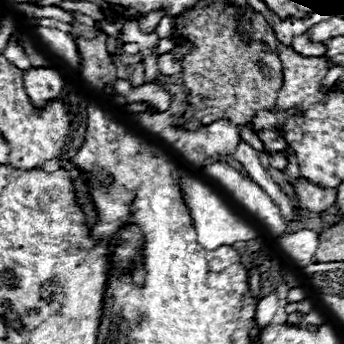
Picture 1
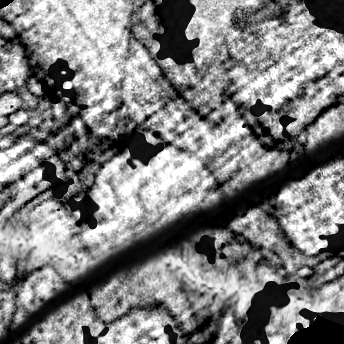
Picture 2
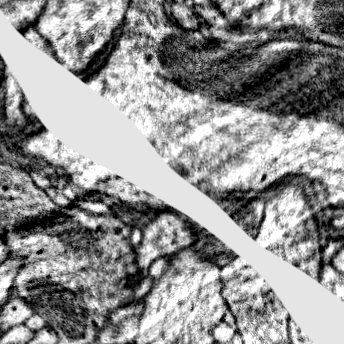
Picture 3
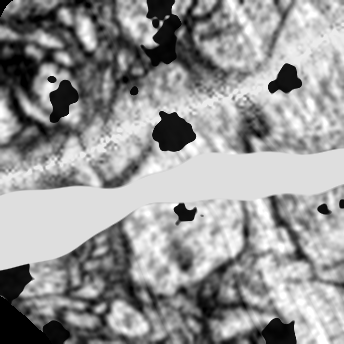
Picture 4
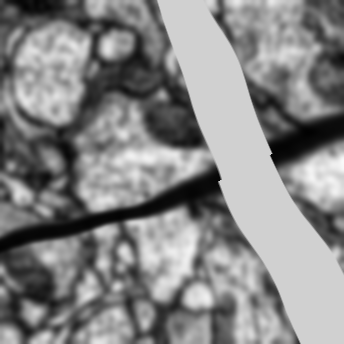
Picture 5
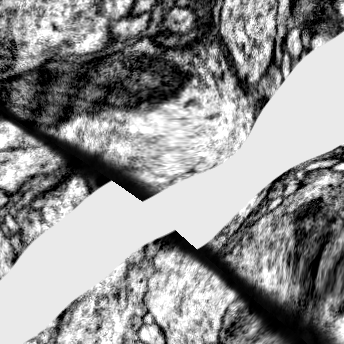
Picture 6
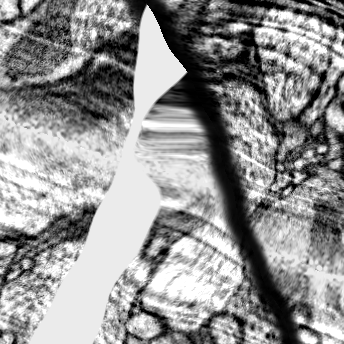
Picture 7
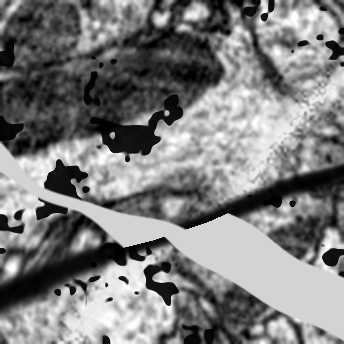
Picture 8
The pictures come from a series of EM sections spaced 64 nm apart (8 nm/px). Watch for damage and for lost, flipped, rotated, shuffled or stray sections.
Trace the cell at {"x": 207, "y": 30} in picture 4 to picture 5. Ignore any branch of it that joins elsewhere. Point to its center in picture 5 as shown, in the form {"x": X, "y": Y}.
{"x": 113, "y": 0}

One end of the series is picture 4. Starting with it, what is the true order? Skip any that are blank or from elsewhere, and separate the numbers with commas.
4, 2, 1, 5, 7, 6, 8, 3

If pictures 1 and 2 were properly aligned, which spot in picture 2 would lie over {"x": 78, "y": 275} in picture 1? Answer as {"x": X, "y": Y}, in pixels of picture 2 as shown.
{"x": 216, "y": 38}

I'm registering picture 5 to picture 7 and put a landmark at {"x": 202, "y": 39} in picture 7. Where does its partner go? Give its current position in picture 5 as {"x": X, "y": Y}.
{"x": 138, "y": 35}

